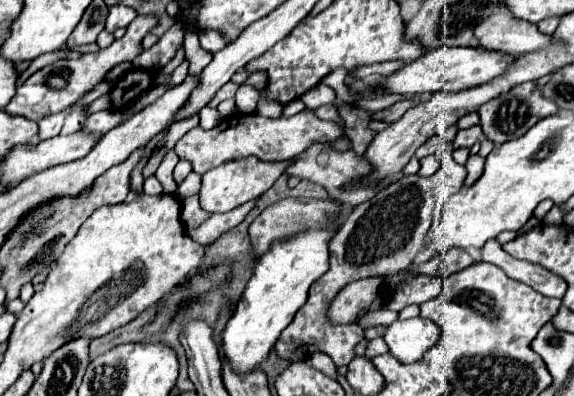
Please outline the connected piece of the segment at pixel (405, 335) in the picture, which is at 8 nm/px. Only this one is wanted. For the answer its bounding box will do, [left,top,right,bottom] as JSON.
[384,317,442,363]

